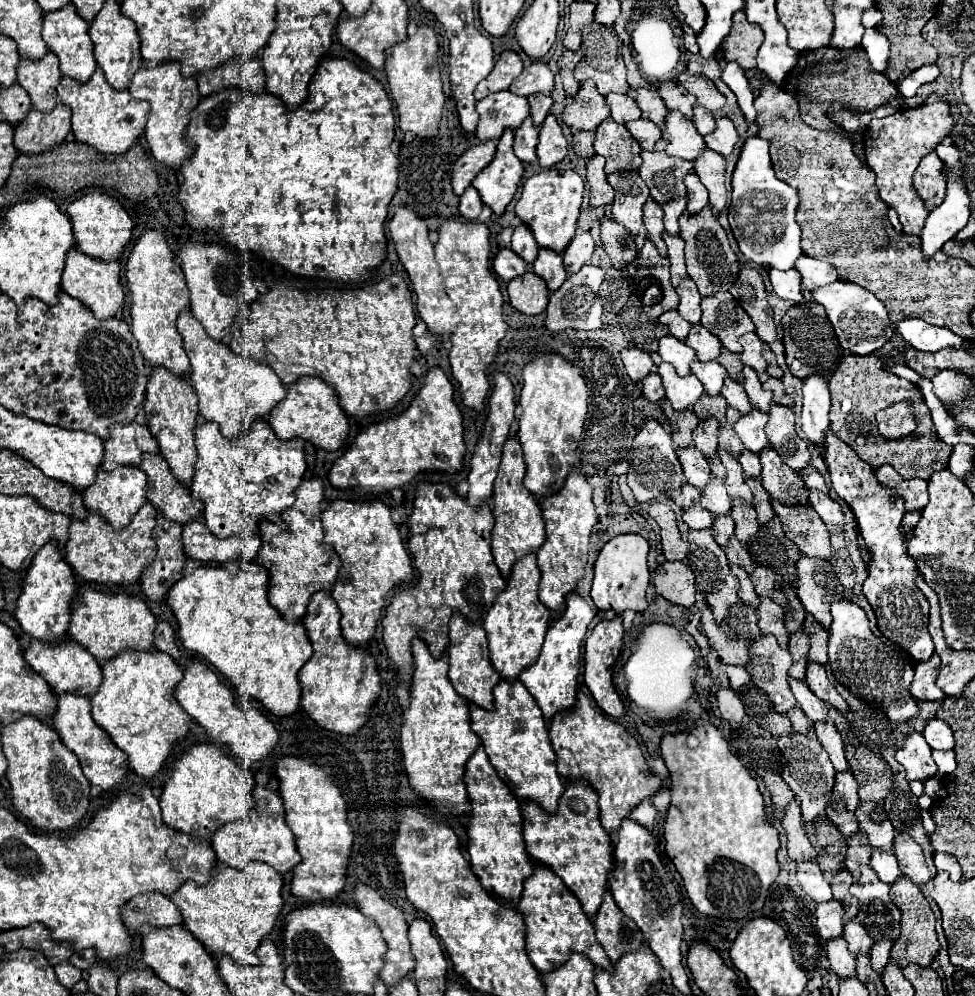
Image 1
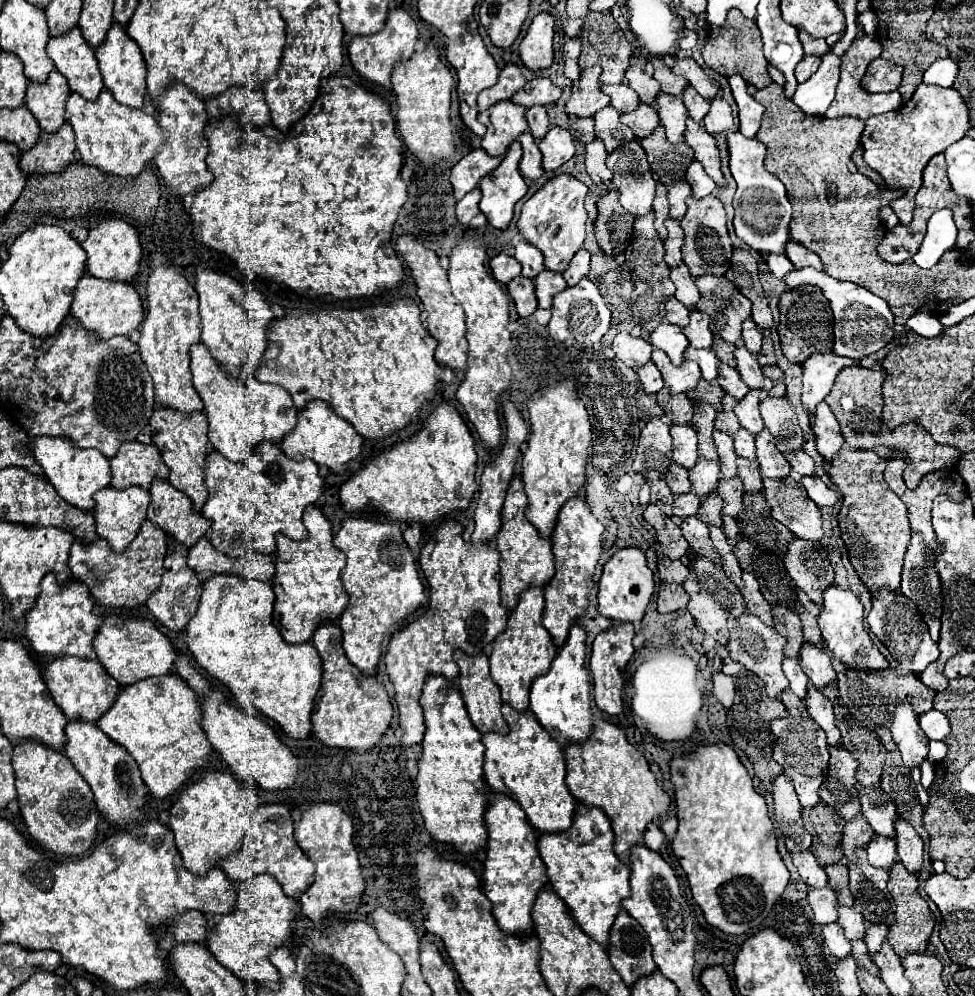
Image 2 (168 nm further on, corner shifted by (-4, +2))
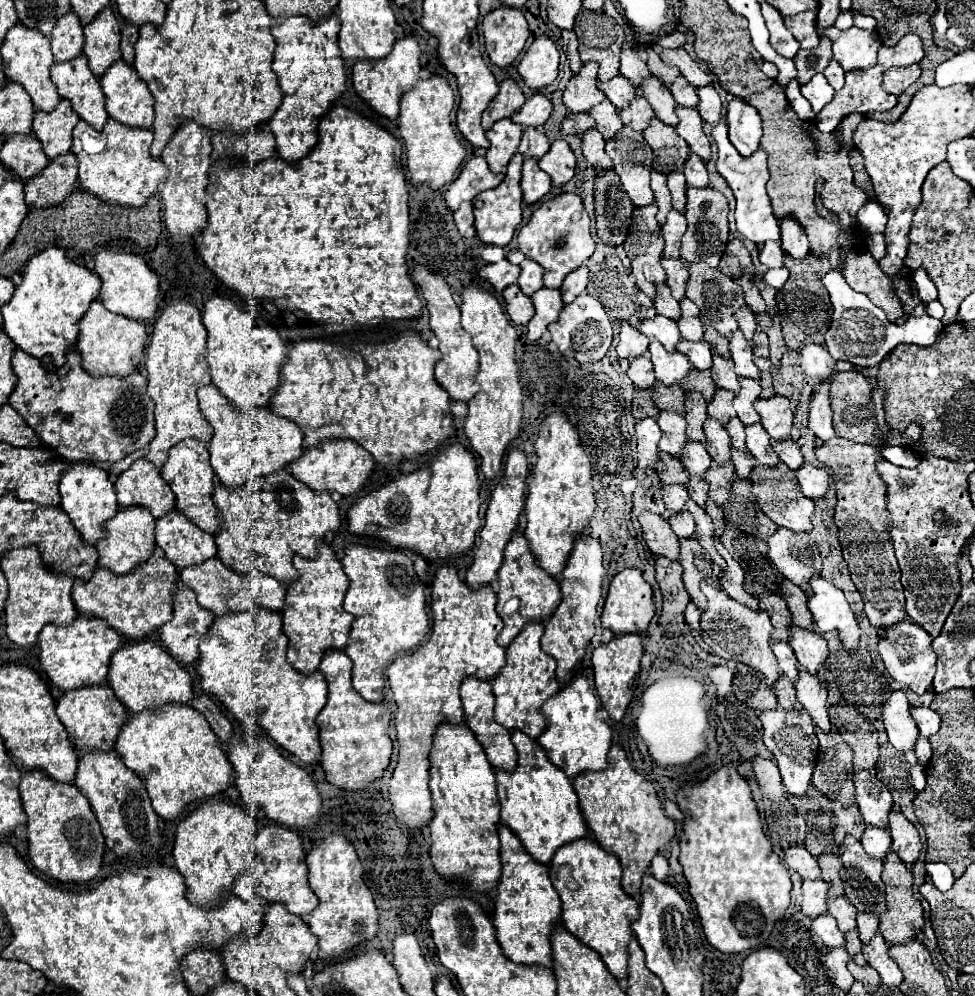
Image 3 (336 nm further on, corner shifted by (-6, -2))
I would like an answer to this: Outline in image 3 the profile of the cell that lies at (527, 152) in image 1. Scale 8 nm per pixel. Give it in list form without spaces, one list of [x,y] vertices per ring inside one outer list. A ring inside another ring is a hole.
[[[526,158],[524,166],[522,166],[522,184],[520,186],[524,192],[524,202],[532,204],[550,192],[552,180],[548,180],[548,174],[544,174],[540,170],[536,158]]]

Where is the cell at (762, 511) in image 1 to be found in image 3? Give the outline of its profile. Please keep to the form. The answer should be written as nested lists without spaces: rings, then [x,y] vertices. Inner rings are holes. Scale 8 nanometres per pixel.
[[[732,448],[732,464],[736,468],[736,474],[740,478],[750,478],[752,470],[756,468],[756,460],[750,456],[750,452],[738,452],[736,448]]]

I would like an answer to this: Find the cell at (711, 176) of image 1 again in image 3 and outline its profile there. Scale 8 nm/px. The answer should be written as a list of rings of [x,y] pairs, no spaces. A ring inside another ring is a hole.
[[[678,106],[676,112],[678,112],[678,118],[680,118],[676,132],[688,142],[688,146],[694,154],[698,154],[702,160],[710,160],[710,154],[712,154],[710,142],[704,134],[704,122],[702,122],[700,114],[696,110],[684,108],[684,106]]]

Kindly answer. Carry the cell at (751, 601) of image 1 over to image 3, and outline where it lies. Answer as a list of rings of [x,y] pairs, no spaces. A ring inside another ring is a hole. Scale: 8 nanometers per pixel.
[[[688,500],[688,504],[686,504],[686,510],[694,516],[694,520],[696,520],[696,538],[698,538],[698,542],[702,544],[702,548],[712,556],[712,560],[720,566],[720,570],[726,570],[726,562],[724,562],[724,558],[718,554],[718,550],[716,550],[716,546],[714,546],[714,540],[716,540],[716,536],[714,536],[714,524],[712,524],[712,520],[710,520],[710,516],[704,512],[704,508],[700,508],[698,504],[694,504],[692,500]]]

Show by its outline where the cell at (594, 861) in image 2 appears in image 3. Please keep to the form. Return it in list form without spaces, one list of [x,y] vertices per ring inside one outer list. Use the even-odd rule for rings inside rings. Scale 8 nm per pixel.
[[[594,838],[564,844],[550,860],[550,880],[562,900],[562,924],[580,942],[596,950],[608,970],[622,980],[626,976],[626,946],[632,936],[630,922],[638,916],[638,902],[622,888],[622,866],[618,856],[606,852]]]

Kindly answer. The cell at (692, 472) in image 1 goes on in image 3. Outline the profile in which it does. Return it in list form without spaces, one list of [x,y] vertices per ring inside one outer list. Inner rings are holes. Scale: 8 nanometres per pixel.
[[[662,412],[658,416],[658,426],[662,428],[664,436],[660,440],[660,450],[664,450],[670,456],[680,456],[684,452],[684,446],[688,442],[686,436],[686,420],[680,414],[674,412]]]

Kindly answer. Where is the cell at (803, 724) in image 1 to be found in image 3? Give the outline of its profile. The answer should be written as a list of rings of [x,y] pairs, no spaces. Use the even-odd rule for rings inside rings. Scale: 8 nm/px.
[[[780,678],[780,682],[774,684],[774,692],[778,696],[778,704],[788,710],[800,710],[800,702],[796,700],[796,688],[788,678]]]

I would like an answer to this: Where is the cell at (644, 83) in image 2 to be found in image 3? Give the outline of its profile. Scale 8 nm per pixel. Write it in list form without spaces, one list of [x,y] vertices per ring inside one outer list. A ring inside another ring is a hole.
[[[624,50],[622,52],[622,56],[620,56],[620,74],[626,76],[628,80],[632,80],[632,84],[636,88],[640,88],[642,82],[652,76],[646,62],[640,60],[636,50]]]

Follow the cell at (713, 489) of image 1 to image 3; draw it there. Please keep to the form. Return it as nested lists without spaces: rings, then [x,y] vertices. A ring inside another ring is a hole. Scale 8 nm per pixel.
[[[688,442],[684,448],[684,456],[680,456],[684,468],[688,470],[690,476],[704,476],[708,472],[708,468],[712,466],[712,458],[706,452],[704,444],[696,444],[696,442]]]

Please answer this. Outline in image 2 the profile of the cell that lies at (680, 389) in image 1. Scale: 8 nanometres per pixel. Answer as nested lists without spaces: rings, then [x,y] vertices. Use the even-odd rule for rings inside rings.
[[[654,348],[652,350],[652,362],[658,366],[658,370],[662,372],[662,378],[666,382],[666,386],[670,388],[670,394],[680,394],[680,392],[688,392],[692,388],[696,388],[698,380],[700,380],[700,368],[698,364],[686,360],[682,366],[674,366],[666,352]]]

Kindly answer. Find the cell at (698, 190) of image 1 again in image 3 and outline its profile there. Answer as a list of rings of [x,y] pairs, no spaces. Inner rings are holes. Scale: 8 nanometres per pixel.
[[[690,154],[688,162],[684,164],[684,176],[688,186],[692,188],[708,188],[708,172],[706,172],[706,162],[700,160],[700,156]]]

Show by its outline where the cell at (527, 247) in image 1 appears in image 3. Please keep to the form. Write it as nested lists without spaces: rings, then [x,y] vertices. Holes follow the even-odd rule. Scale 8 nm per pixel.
[[[526,258],[522,264],[522,274],[518,278],[518,286],[520,290],[524,290],[528,296],[532,296],[536,290],[540,290],[544,284],[542,284],[542,266],[530,258]]]

